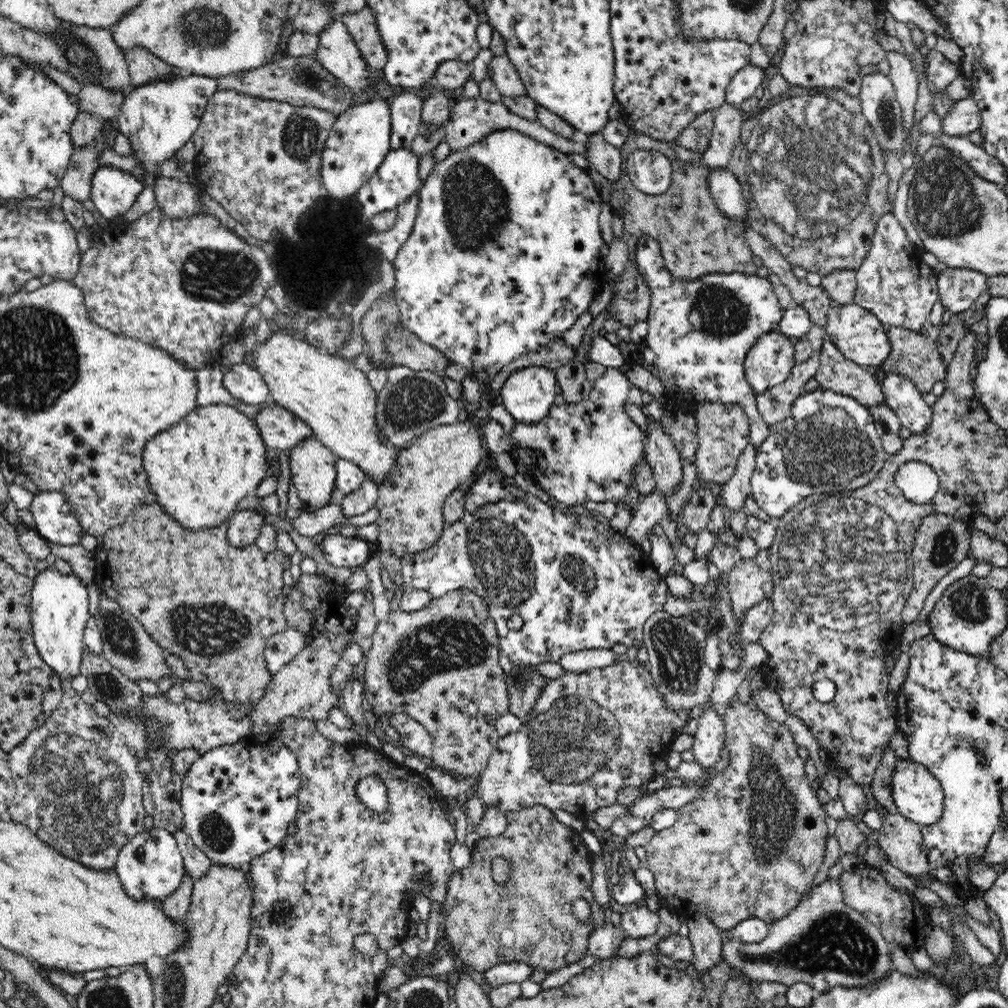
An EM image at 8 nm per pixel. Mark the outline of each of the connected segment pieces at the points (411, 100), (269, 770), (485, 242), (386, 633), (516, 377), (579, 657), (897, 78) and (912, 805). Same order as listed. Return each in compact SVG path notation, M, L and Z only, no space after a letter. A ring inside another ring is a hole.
M405 90L393 98L389 107L390 150L409 148L414 137L420 133L420 97Z
M275 731L264 733L251 732L247 737L232 743L232 745L220 746L219 748L205 752L204 756L202 756L198 762L194 762L194 764L190 766L190 769L186 772L184 784L182 784L181 806L184 812L184 832L191 836L196 846L202 849L202 852L206 853L207 857L210 858L214 864L247 872L248 866L250 866L251 862L254 861L256 857L274 849L275 846L280 844L280 841L283 841L284 838L288 836L288 829L292 824L295 824L296 816L299 814L298 790L301 780L300 766L298 765L295 752L279 739Z
M495 130L472 146L455 153L451 152L443 161L435 164L432 173L428 176L422 189L420 189L417 215L413 224L412 232L409 234L408 238L406 238L406 242L399 246L400 250L398 250L396 258L394 258L392 262L396 270L396 286L392 290L400 310L400 326L402 326L405 330L410 330L410 332L412 332L420 341L426 342L426 344L435 347L440 350L440 352L443 352L450 364L456 363L468 368L469 374L472 374L478 382L481 382L483 385L482 388L485 388L485 386L489 387L490 381L494 378L494 376L496 376L496 374L498 374L498 372L500 372L500 368L504 368L506 364L514 362L514 360L523 354L539 351L544 348L544 346L550 344L550 342L554 342L554 340L558 339L562 334L564 334L564 332L570 330L575 323L575 320L580 315L584 314L584 312L588 312L594 298L599 294L603 286L608 283L610 276L610 270L608 269L607 264L609 238L601 233L599 225L599 216L602 210L602 205L603 203L600 198L600 193L598 193L598 189L596 189L594 181L592 181L592 177L590 177L587 169L578 167L578 165L576 165L572 160L572 157L553 149L551 146L548 146L539 140L533 139L530 135L522 134L516 130Z
M468 588L452 590L452 592L448 592L444 596L440 596L440 598L433 598L430 604L422 610L417 610L416 612L394 611L390 613L387 622L378 623L371 638L370 650L364 656L363 663L361 664L360 673L362 675L361 682L364 683L364 696L371 704L370 711L378 718L406 713L410 718L421 722L431 734L433 740L434 746L432 746L432 755L429 762L434 766L438 766L440 769L444 769L448 773L460 778L480 776L483 770L486 769L492 751L495 750L499 739L494 723L495 719L509 712L508 689L506 689L504 678L505 673L498 663L498 654L500 654L498 631L495 622L490 618L486 602L480 595Z
M528 367L514 371L499 392L502 395L502 405L516 422L536 424L548 417L554 406L554 370Z
M590 649L571 652L560 657L562 668L575 673L585 673L613 665L618 658L611 649Z
M887 53L890 62L890 74L888 78L893 82L898 102L902 107L902 116L910 132L912 118L914 118L914 104L916 104L918 90L918 75L908 57L902 53Z
M909 759L898 761L898 766L894 769L894 782L892 782L892 785L894 802L898 806L901 816L919 826L932 826L932 824L940 822L945 808L944 790L940 785L940 781L930 773L926 766Z

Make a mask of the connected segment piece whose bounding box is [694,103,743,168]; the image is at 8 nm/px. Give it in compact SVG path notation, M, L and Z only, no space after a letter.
M728 103L719 106L712 113L713 131L708 146L694 164L724 168L730 162L734 146L739 141L743 120L740 109Z

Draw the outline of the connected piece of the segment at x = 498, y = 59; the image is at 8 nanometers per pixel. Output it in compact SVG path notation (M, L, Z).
M506 54L493 56L490 68L487 70L489 76L503 96L521 97L527 96L527 90L519 77L518 71Z

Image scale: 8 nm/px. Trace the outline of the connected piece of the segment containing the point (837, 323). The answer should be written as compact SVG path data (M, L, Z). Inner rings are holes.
M834 304L827 315L825 329L827 338L840 350L844 357L865 368L880 366L891 352L886 327L879 322L879 319L872 312L865 310L858 304Z

